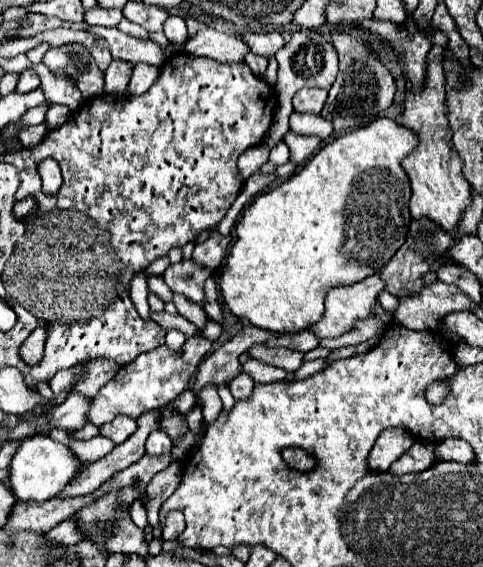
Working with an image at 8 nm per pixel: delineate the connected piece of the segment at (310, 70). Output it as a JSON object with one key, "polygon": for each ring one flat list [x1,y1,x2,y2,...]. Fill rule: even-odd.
{"polygon":[[311,28,297,30,291,36,291,40,281,50,277,50,275,58,279,62,279,78,277,78,277,84,275,84,275,90,277,90,277,96,279,96,279,108,275,110,273,126,265,136,265,144,269,148,273,144,277,144,279,140,283,140,285,132,289,130,289,116,294,111,292,99,295,92,301,90,301,88,311,88,311,86,327,90,335,82,335,76,337,76,337,70,339,70,337,52,335,52,331,40,327,38,327,34,323,34,319,30,311,30]]}

